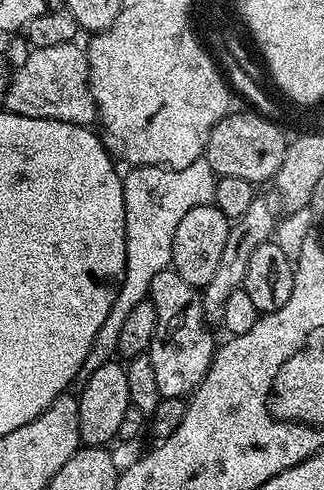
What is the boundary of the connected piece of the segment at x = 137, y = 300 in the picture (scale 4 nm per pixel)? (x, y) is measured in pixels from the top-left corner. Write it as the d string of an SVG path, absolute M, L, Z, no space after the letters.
M206 158L193 161L193 165L185 165L185 169L131 167L128 172L123 175L125 277L113 301L113 309L109 309L109 317L105 317L101 329L97 329L97 337L93 337L89 353L85 353L85 361L79 370L79 379L83 381L97 369L101 369L101 365L112 362L119 349L119 337L125 317L129 317L133 305L141 305L141 301L148 298L153 277L171 267L173 233L177 233L177 225L184 219L185 213L189 213L189 209L197 209L197 205L215 202L217 176L215 170L207 164Z

